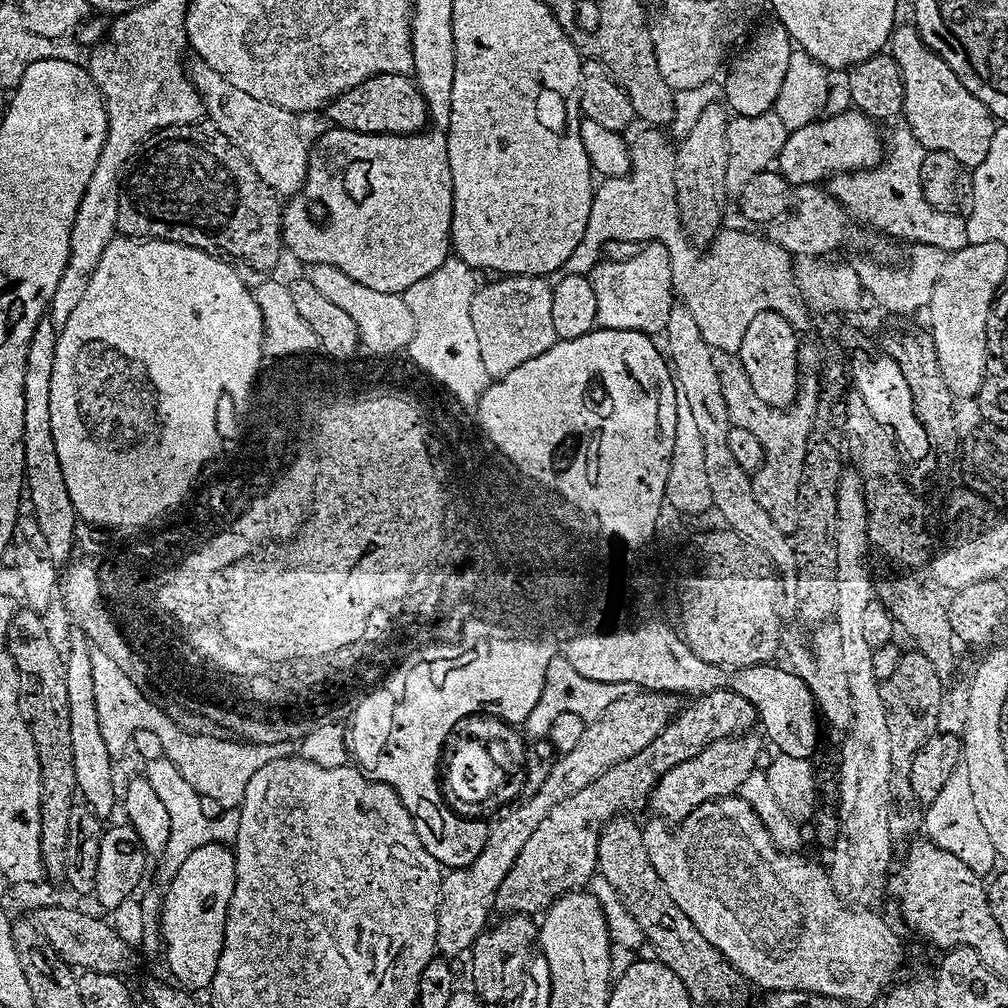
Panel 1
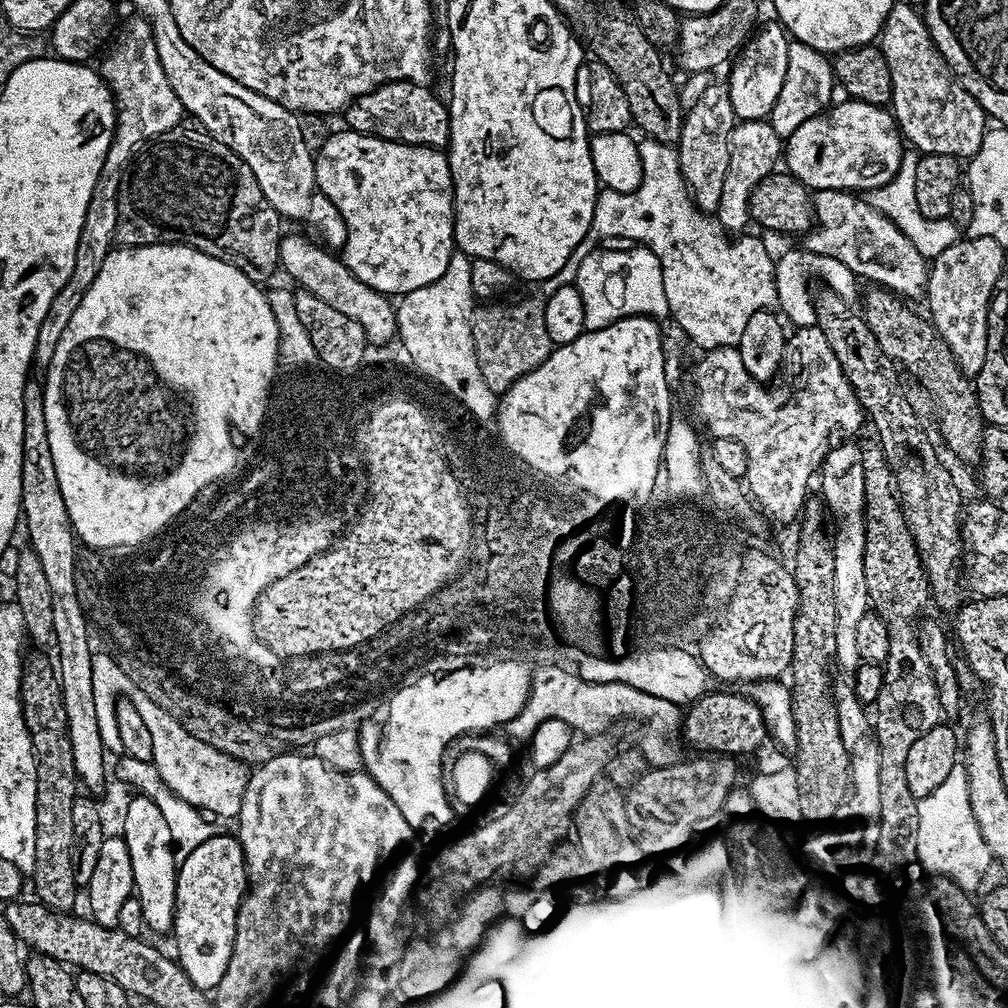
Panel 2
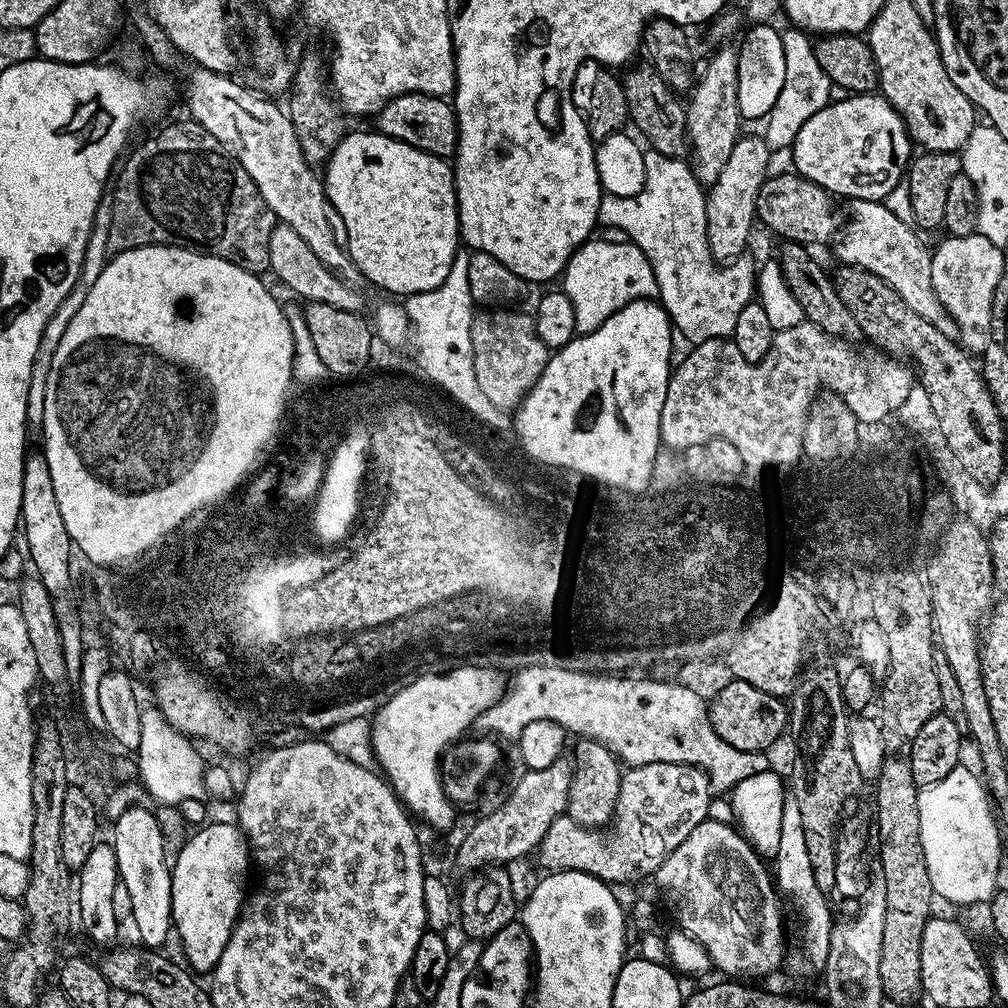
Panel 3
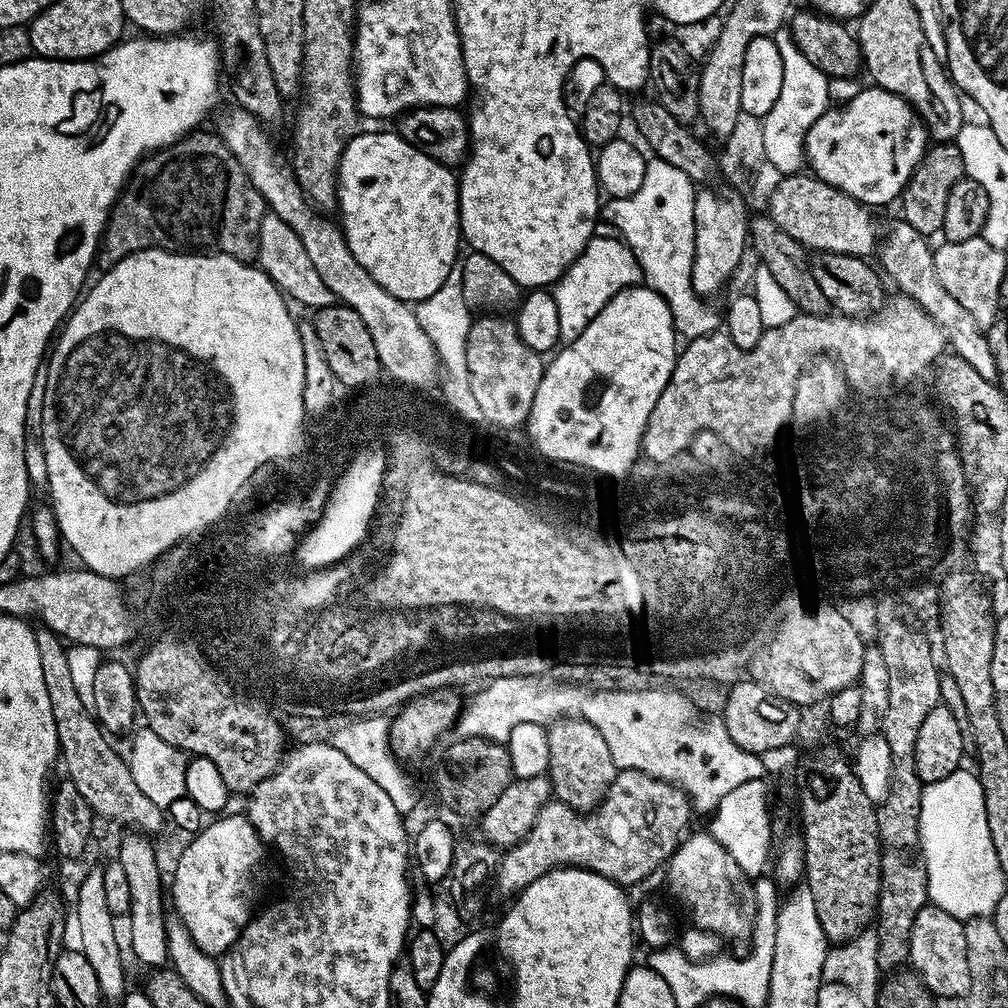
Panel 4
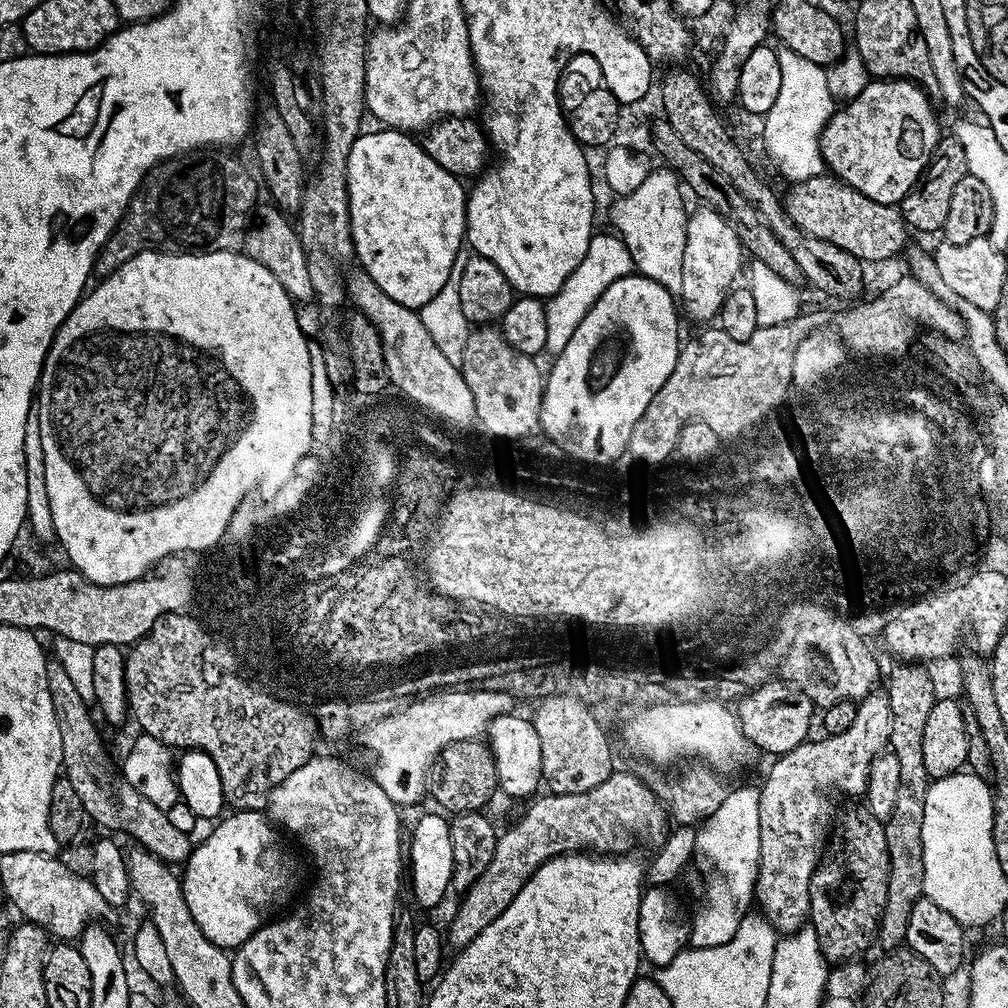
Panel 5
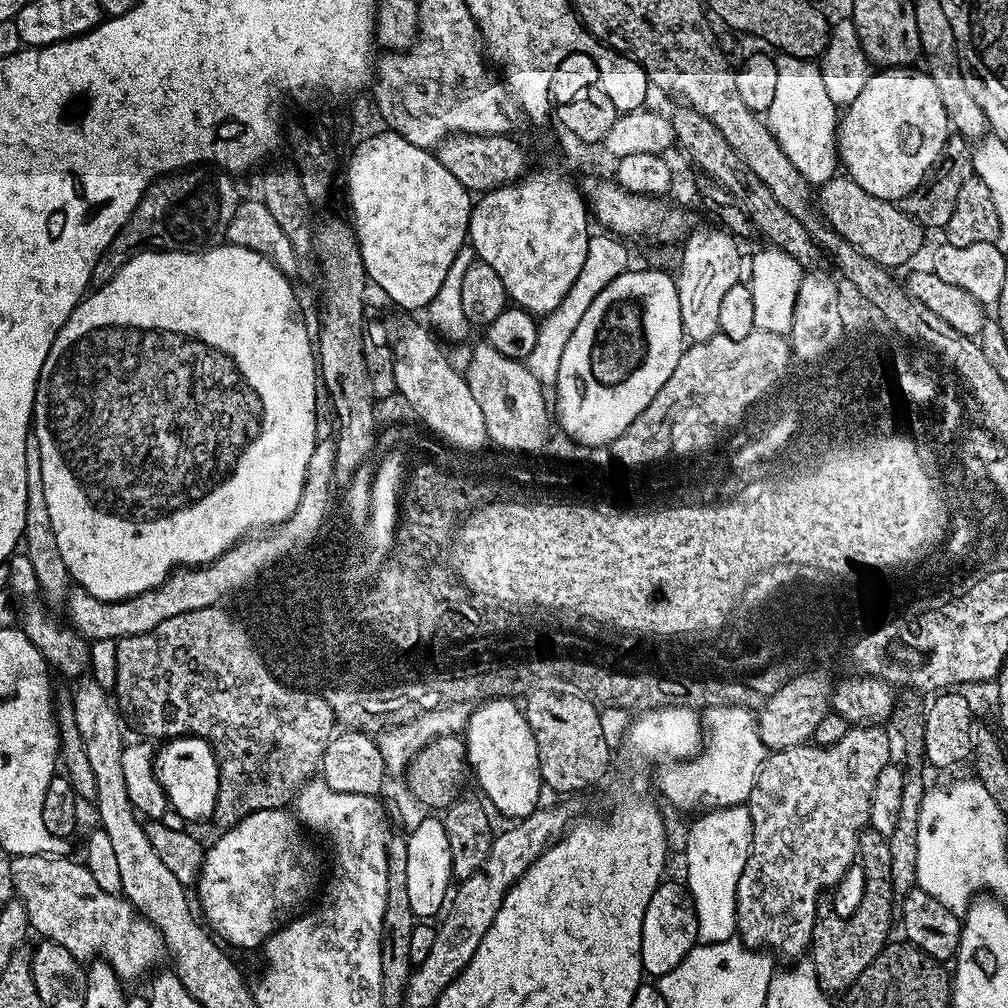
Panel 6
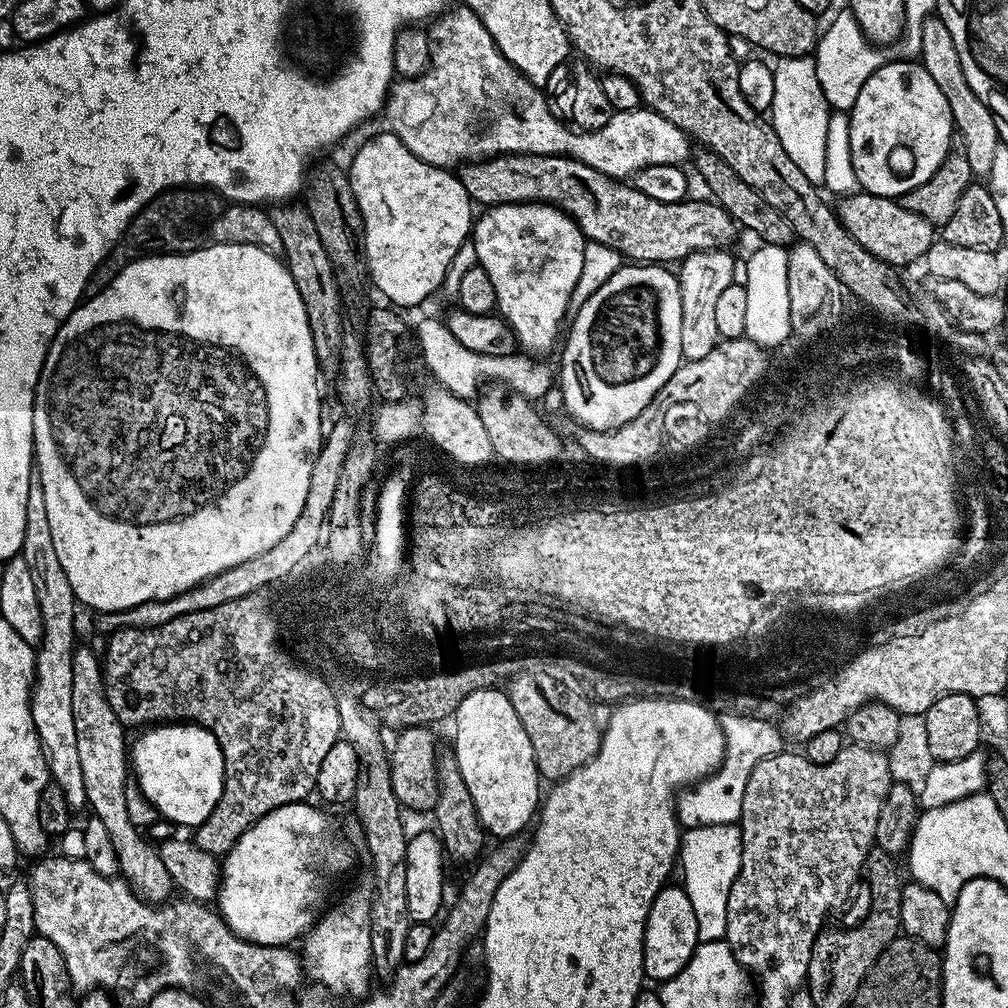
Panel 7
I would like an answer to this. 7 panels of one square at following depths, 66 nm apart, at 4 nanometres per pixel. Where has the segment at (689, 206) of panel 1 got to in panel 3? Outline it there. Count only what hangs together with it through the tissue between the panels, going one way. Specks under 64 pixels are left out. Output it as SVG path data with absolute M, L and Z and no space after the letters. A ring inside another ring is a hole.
M720 46L713 56L707 57L706 74L700 76L686 100L686 126L688 127L688 146L692 173L699 184L711 186L718 182L726 162L730 159L730 150L734 150L741 135L742 117L738 108L738 56L737 49Z

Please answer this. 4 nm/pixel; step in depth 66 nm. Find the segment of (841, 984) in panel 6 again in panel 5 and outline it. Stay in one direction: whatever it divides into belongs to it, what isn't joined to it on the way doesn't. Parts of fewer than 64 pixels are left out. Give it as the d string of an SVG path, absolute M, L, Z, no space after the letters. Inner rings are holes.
M867 806L859 807L850 809L840 820L840 852L852 875L852 897L840 901L840 879L844 872L836 864L817 864L810 878L810 927L816 932L824 959L832 966L855 961L859 952L873 947L887 902L890 856L887 854L885 821L874 818Z

